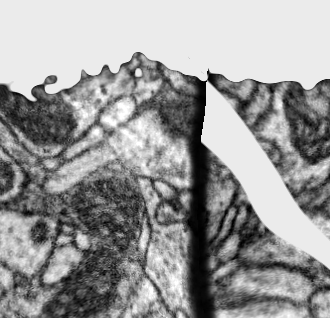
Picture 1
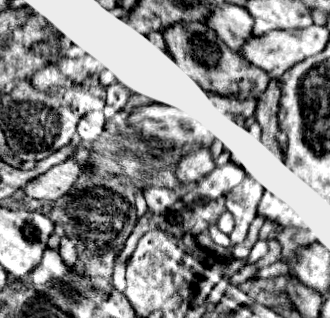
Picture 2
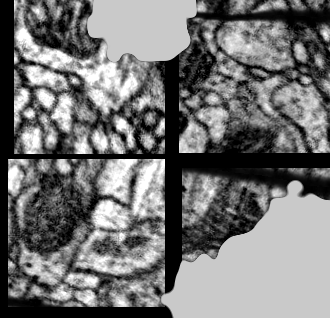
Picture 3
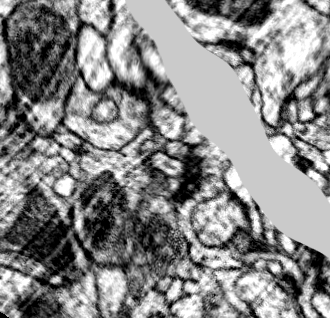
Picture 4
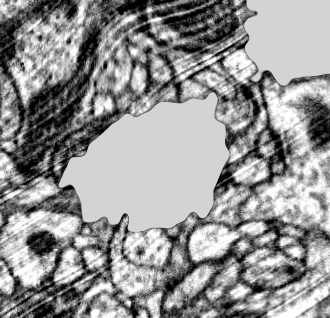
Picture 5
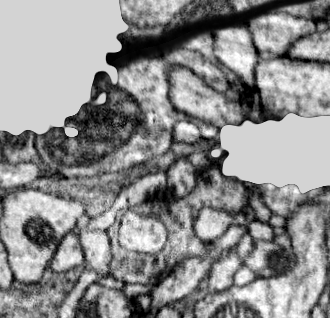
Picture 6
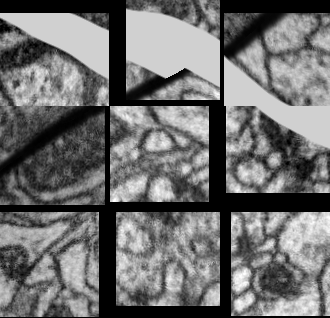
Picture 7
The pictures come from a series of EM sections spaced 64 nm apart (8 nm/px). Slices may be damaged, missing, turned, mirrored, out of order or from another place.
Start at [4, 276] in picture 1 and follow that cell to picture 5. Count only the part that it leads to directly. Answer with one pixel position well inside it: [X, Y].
[1, 276]

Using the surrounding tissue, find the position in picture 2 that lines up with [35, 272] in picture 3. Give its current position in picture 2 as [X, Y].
[144, 8]

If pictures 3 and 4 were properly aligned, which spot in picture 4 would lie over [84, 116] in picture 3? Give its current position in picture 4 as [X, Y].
[256, 92]

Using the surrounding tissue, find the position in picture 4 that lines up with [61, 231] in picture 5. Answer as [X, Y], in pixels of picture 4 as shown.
[159, 304]

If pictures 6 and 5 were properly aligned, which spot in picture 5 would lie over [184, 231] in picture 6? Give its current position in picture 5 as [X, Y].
[183, 248]

